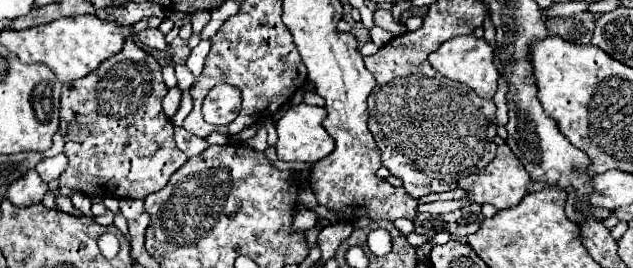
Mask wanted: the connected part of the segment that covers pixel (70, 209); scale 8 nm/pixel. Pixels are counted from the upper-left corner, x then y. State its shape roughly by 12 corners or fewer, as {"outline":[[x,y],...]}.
{"outline":[[64,195],[56,198],[57,208],[74,216],[82,216],[71,199]]}

